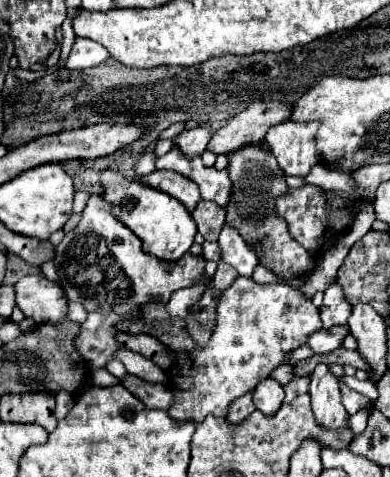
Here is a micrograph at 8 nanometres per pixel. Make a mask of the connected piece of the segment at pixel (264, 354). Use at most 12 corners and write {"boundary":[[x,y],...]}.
{"boundary":[[287,285],[221,293],[209,347],[181,321],[155,327],[177,353],[176,420],[225,417],[233,399],[321,329]]}

